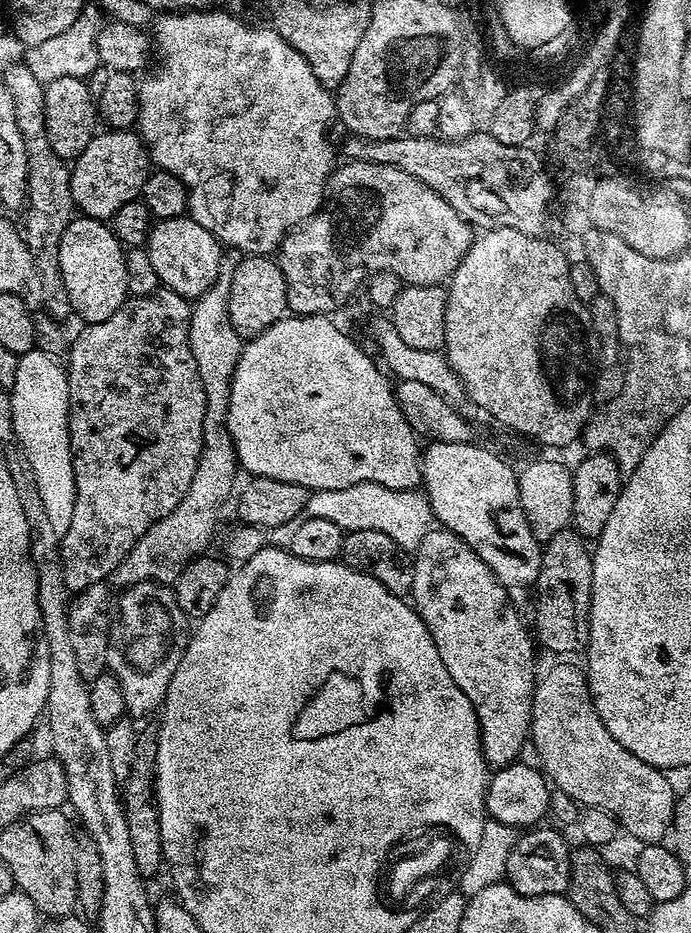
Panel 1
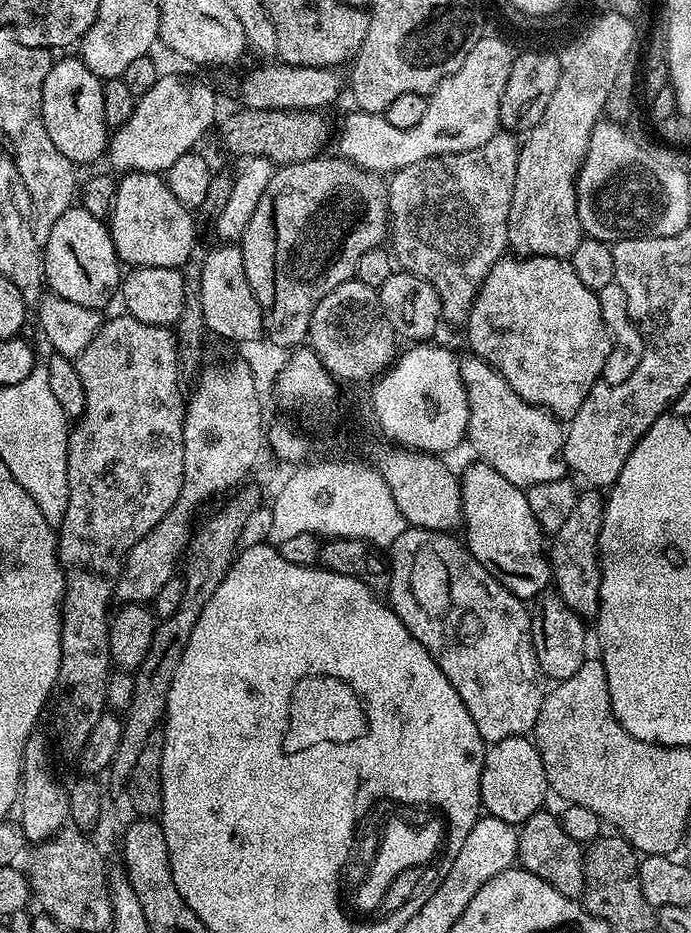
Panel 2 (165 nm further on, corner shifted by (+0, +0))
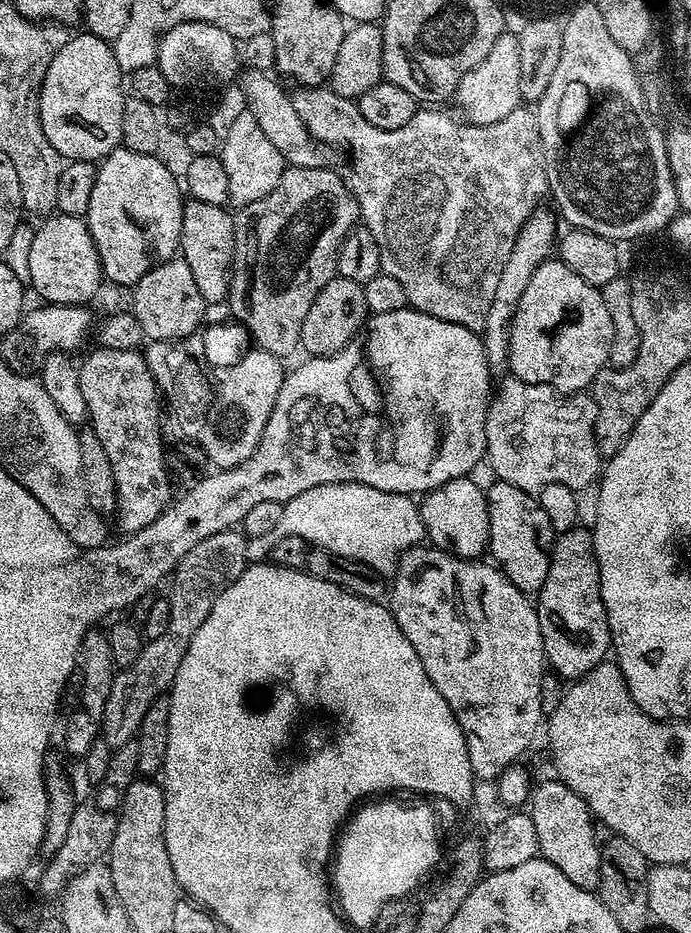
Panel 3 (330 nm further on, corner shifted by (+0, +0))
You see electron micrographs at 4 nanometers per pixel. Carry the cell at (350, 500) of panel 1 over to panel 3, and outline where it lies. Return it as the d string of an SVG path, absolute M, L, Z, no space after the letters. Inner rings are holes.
M327 484L302 490L298 498L284 503L279 521L267 539L287 536L297 536L311 547L342 554L342 558L366 562L366 566L381 574L395 573L400 555L425 539L420 509L411 495L374 490L374 486L365 484Z

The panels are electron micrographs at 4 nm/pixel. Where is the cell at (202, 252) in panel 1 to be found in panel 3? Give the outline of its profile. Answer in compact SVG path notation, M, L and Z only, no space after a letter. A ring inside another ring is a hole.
M121 146L99 161L94 186L90 190L90 210L86 219L98 250L103 279L107 283L109 280L112 284L134 286L151 268L164 260L173 259L180 251L185 203L181 181L155 155L134 154L134 150Z

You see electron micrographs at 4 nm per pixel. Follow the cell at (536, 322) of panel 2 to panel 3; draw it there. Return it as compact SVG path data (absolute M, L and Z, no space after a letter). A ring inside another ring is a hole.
M549 258L545 264L538 266L538 270L534 270L534 278L530 278L530 286L526 286L526 294L522 294L522 298L516 307L508 337L510 338L508 372L511 375L517 376L519 380L527 384L548 384L558 392L580 394L591 385L592 379L608 364L608 351L614 338L614 322L610 322L610 310L606 310L606 302L602 302L602 294L599 288L595 288L594 285L582 278L578 278L578 274L574 274L574 270L570 270L570 266L563 264L559 258Z

